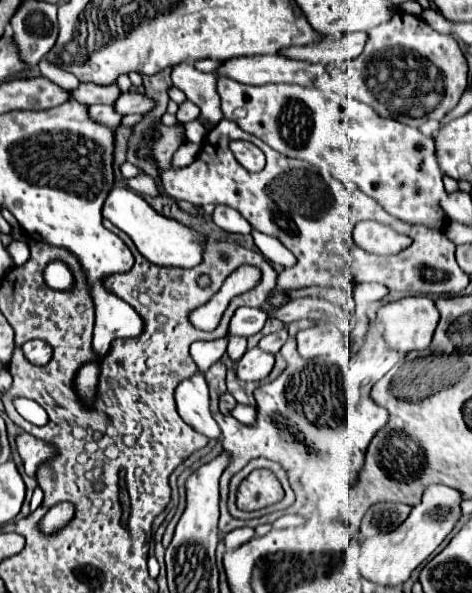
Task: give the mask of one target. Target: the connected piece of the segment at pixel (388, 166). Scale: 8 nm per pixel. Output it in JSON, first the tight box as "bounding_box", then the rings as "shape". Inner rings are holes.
{"bounding_box":[218,78,448,230],"shape":[[[218,78],[218,92],[222,98],[224,118],[234,120],[244,132],[258,136],[280,154],[306,160],[318,168],[326,168],[334,178],[342,182],[352,180],[366,196],[374,198],[390,216],[396,216],[398,220],[404,220],[408,224],[422,224],[436,230],[448,228],[448,216],[440,206],[440,200],[448,194],[442,184],[442,172],[434,160],[434,144],[432,138],[420,134],[416,128],[408,128],[392,118],[380,118],[370,106],[332,90],[322,92],[298,84],[246,86],[236,84],[236,80]],[[238,108],[246,110],[246,116],[238,118],[234,114]]]}

